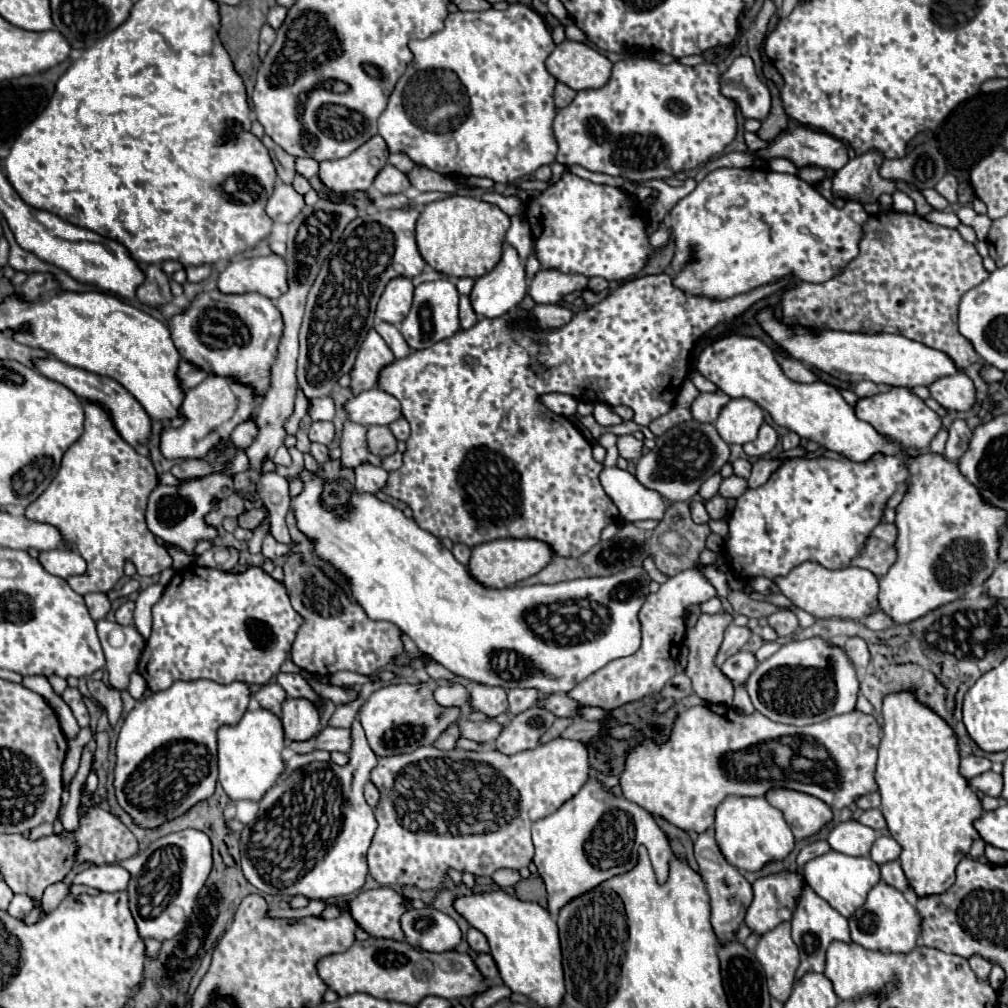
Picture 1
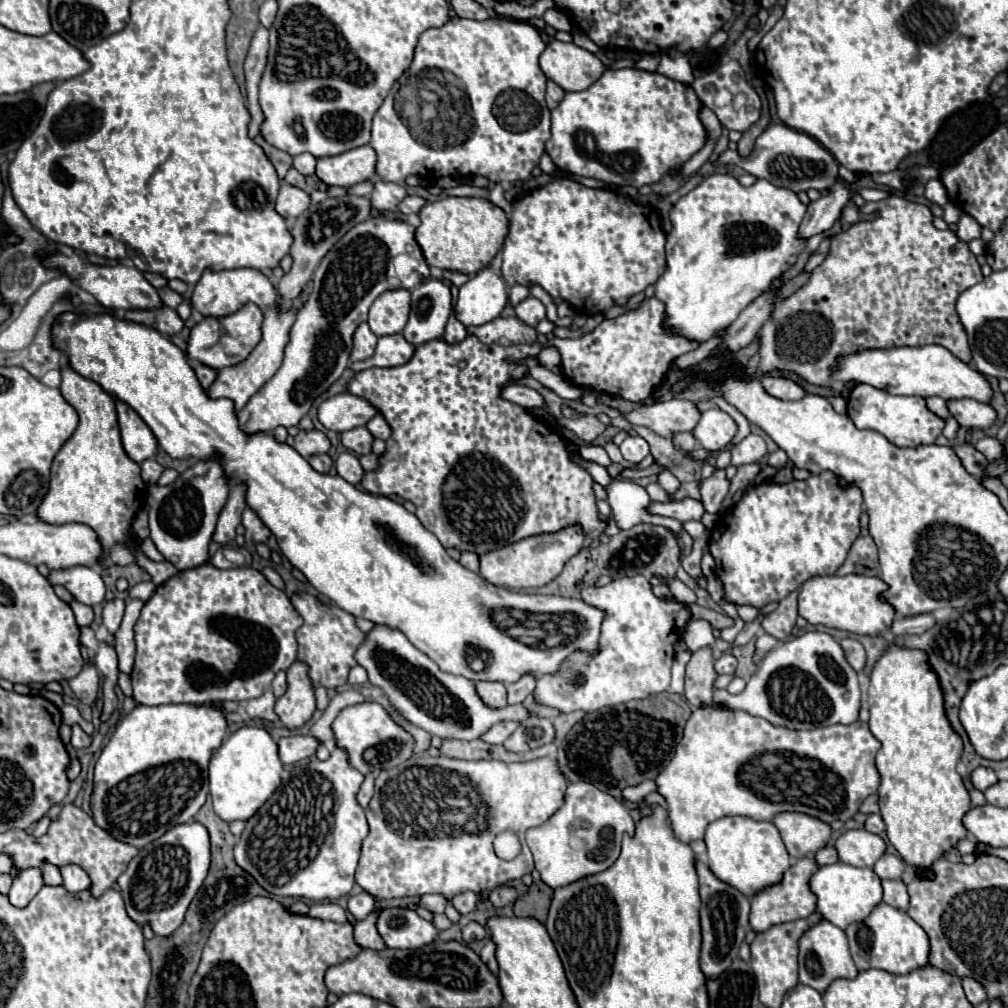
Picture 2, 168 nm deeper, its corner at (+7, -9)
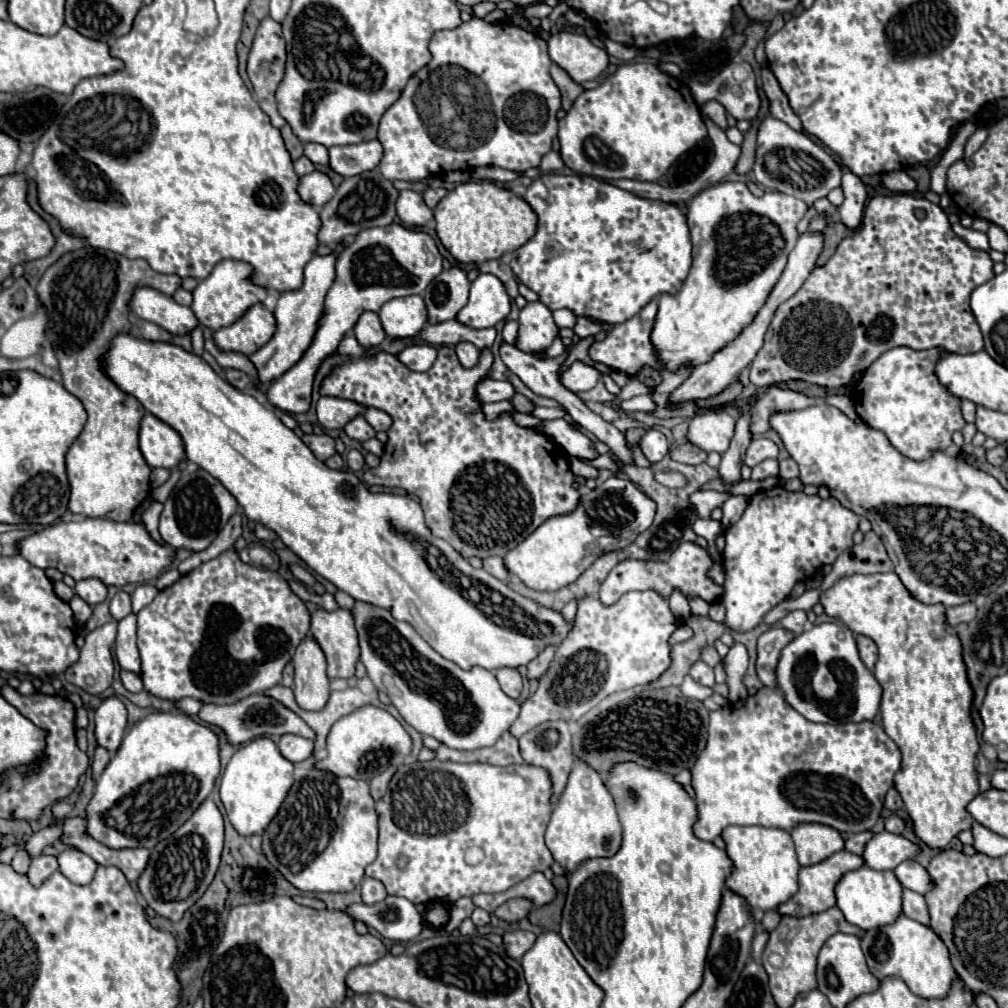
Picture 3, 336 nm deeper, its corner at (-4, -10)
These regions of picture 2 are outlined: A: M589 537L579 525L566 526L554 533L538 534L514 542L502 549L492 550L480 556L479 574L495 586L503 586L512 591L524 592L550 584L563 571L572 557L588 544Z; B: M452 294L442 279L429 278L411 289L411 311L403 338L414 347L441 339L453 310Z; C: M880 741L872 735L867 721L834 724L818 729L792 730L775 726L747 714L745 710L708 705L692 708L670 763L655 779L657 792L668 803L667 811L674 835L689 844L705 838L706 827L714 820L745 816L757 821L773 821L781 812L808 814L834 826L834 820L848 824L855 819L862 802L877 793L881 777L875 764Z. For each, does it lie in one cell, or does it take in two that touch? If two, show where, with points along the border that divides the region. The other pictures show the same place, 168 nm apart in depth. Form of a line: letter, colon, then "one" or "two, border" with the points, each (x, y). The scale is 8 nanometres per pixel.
A: one
B: one
C: one

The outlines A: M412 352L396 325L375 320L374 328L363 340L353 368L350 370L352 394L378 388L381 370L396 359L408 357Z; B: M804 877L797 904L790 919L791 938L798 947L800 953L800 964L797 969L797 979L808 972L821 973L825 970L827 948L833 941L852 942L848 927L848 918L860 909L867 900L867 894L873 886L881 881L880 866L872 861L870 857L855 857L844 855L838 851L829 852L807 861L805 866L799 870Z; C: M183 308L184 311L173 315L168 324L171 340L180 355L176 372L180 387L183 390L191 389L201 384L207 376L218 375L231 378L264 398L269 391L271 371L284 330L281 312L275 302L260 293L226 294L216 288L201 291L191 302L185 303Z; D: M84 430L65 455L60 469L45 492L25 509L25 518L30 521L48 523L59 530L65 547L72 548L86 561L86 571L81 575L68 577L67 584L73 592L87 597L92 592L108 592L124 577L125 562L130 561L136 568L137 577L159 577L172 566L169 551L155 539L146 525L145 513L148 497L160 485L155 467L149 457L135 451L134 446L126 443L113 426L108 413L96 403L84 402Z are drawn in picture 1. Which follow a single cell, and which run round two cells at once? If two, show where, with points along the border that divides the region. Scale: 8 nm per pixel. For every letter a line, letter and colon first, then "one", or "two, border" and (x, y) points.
A: two, border (374, 328), (375, 332), (396, 358)
B: two, border (804, 882), (826, 900), (847, 918)
C: two, border (180, 360), (187, 360), (201, 368), (208, 375)
D: one

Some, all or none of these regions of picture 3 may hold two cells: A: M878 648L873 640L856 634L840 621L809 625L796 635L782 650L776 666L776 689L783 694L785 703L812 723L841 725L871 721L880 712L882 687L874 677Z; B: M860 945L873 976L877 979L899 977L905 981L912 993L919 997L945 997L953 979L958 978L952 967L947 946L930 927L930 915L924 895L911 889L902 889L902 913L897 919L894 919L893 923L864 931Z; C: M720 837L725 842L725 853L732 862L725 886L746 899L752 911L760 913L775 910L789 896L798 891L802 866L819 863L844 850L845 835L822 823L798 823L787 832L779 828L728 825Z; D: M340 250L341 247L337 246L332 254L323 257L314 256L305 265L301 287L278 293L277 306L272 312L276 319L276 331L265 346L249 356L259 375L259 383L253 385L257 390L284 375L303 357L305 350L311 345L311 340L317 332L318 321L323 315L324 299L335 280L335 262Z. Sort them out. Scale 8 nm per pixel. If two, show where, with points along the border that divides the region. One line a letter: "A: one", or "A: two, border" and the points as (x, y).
A: two, border (855, 635), (854, 638), (860, 660), (871, 672)
B: two, border (902, 913), (916, 920), (929, 926)
C: two, border (790, 832), (797, 860), (802, 865)
D: one

